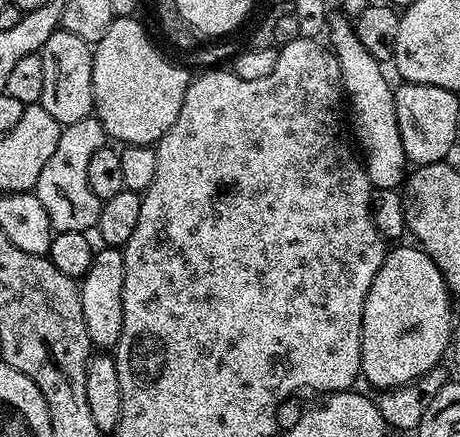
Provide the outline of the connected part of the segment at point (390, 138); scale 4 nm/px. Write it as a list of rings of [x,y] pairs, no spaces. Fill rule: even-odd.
[[[334,16],[327,19],[326,35],[327,41],[330,43],[331,49],[336,55],[338,64],[340,65],[340,80],[342,83],[343,93],[346,95],[346,102],[352,105],[352,122],[356,125],[355,141],[360,141],[359,149],[362,151],[364,169],[368,171],[368,178],[372,181],[375,189],[392,189],[395,190],[403,183],[406,177],[406,169],[409,165],[406,156],[406,148],[402,148],[402,136],[398,132],[398,116],[396,115],[396,96],[394,93],[393,83],[388,83],[388,78],[383,74],[382,64],[374,56],[370,56],[370,52],[366,52],[366,48],[362,44],[362,40],[358,40],[356,35],[356,27],[347,17]]]

